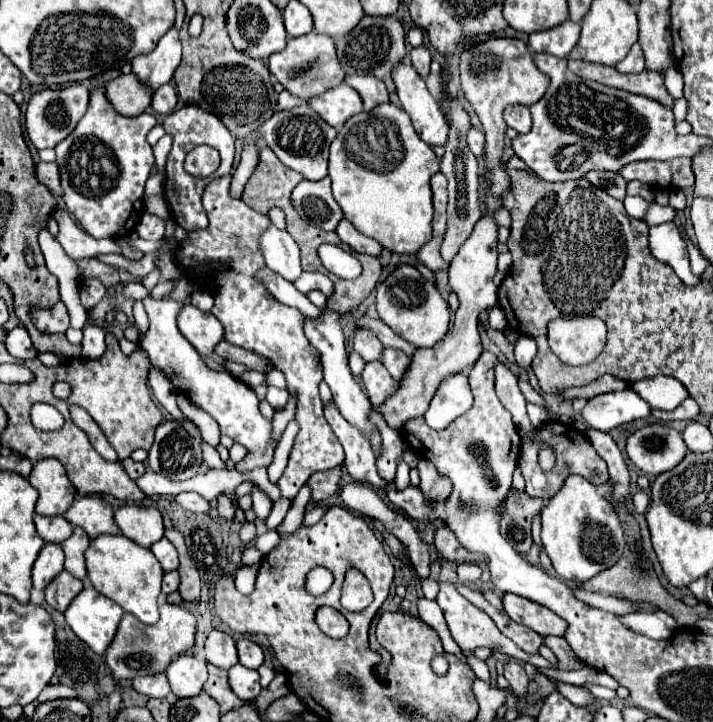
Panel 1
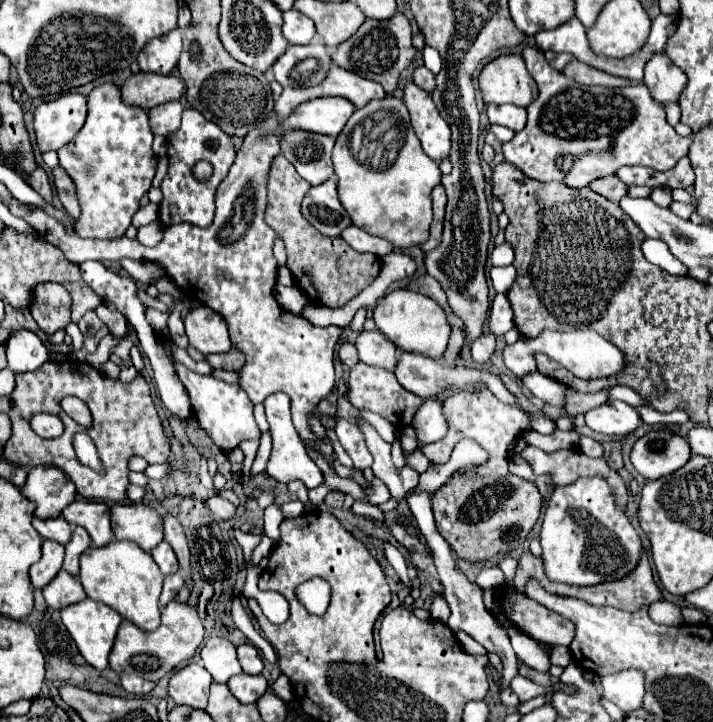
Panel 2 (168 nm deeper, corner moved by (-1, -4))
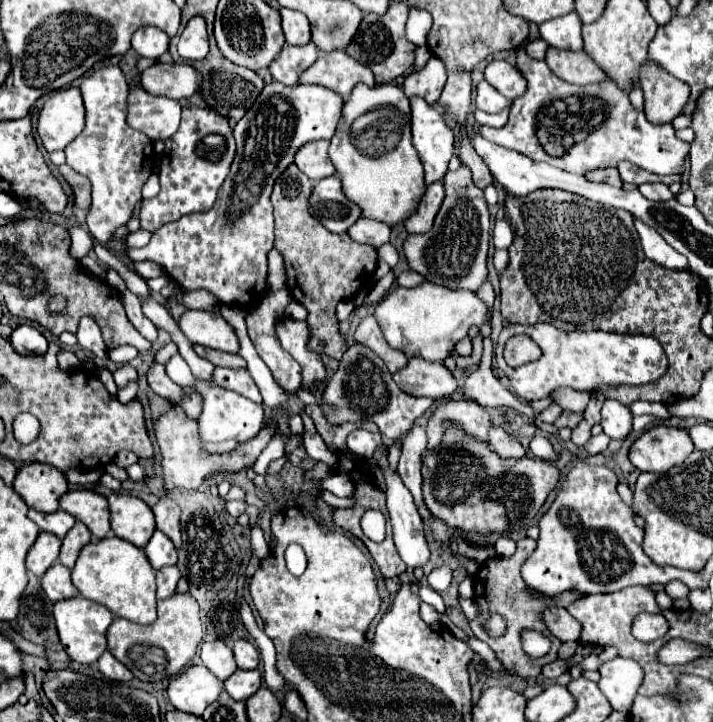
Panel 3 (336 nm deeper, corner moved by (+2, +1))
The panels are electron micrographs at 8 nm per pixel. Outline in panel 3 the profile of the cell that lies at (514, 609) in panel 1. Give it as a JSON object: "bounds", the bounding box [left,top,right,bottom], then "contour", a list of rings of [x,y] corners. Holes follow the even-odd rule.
{"bounds":[542,607,582,641],"contour":[[[564,607],[544,609],[542,619],[544,619],[548,631],[554,637],[558,637],[560,641],[578,641],[578,635],[580,635],[582,627]]]}

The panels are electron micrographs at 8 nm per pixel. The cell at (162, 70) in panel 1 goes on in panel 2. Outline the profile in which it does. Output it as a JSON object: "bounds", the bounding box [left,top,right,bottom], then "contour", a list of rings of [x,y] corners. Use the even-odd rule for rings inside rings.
{"bounds":[137,30,181,74],"contour":[[[173,30],[165,36],[157,36],[145,44],[139,52],[137,62],[141,72],[155,72],[155,74],[171,74],[177,66],[181,54],[181,30]]]}

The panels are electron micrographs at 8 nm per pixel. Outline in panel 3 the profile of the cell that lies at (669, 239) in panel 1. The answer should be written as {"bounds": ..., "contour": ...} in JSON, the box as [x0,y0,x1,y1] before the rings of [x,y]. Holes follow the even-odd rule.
{"bounds":[634,219,688,271],"contour":[[[640,219],[634,221],[636,225],[636,231],[640,235],[640,241],[642,241],[642,249],[646,253],[646,257],[654,263],[658,263],[660,267],[666,267],[666,269],[674,269],[674,271],[682,271],[682,269],[688,269],[688,263],[686,263],[686,257],[678,251],[674,251],[664,239],[662,235],[658,235],[652,227],[646,227]]]}

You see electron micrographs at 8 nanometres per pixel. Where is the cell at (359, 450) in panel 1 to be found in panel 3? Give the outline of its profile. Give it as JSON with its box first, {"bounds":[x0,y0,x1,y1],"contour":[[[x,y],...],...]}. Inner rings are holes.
{"bounds":[346,429,382,459],"contour":[[[364,429],[352,431],[346,439],[348,451],[354,453],[356,457],[364,457],[364,459],[372,457],[374,447],[378,447],[378,443],[382,443],[382,435],[380,433],[370,433],[370,431],[364,431]]]}

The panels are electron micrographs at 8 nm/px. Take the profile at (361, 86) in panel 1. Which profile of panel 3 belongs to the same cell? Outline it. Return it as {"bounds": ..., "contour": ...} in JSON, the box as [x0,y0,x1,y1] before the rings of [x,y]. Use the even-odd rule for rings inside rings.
{"bounds":[298,51,374,99],"contour":[[[330,51],[318,57],[318,61],[306,69],[298,83],[314,83],[328,87],[342,95],[344,99],[350,97],[352,89],[358,83],[364,83],[368,87],[374,87],[374,75],[368,67],[362,67],[362,63],[350,59],[344,51]]]}

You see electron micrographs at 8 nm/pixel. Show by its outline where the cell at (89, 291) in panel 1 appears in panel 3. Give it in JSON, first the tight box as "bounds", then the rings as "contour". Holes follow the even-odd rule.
{"bounds":[76,315,108,359],"contour":[[[84,315],[84,317],[80,319],[80,327],[78,327],[76,337],[78,337],[78,345],[80,345],[84,351],[90,351],[90,353],[94,353],[96,357],[102,357],[102,359],[108,357],[108,349],[106,349],[106,345],[104,345],[102,331],[100,331],[98,323],[96,323],[92,317]]]}

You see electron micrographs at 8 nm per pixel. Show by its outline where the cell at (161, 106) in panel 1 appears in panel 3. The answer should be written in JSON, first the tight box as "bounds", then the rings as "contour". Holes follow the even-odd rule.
{"bounds":[128,89,180,141],"contour":[[[132,89],[128,99],[128,123],[146,133],[152,141],[168,139],[180,125],[180,103],[168,97],[148,95],[144,89]]]}

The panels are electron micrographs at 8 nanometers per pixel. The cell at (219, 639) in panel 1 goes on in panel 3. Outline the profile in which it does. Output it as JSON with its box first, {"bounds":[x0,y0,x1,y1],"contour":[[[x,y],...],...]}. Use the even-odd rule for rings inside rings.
{"bounds":[202,639,238,681],"contour":[[[220,639],[216,641],[206,641],[202,643],[202,663],[220,679],[220,681],[226,681],[238,667],[234,663],[234,653],[232,649],[222,643]]]}

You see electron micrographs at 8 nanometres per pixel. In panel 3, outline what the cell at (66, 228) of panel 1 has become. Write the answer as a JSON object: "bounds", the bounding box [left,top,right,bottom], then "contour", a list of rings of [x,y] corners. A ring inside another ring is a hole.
{"bounds":[134,261,164,281],"contour":[[[136,261],[136,263],[134,263],[134,271],[136,271],[142,279],[146,279],[146,281],[152,279],[152,277],[164,275],[162,267],[156,265],[156,263],[152,263],[152,261]]]}

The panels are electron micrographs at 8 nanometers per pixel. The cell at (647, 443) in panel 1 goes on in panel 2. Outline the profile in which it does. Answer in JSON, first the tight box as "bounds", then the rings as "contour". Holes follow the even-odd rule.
{"bounds":[631,430,691,480],"contour":[[[653,430],[639,438],[631,450],[631,462],[635,470],[647,478],[657,480],[673,474],[685,466],[691,458],[691,448],[687,440],[679,434]]]}

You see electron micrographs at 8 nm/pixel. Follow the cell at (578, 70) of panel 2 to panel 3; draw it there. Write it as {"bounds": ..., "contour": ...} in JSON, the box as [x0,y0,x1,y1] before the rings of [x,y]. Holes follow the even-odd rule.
{"bounds":[546,47,610,85],"contour":[[[550,47],[546,53],[546,63],[554,75],[574,85],[588,85],[610,79],[606,71],[602,71],[584,51],[566,51]]]}

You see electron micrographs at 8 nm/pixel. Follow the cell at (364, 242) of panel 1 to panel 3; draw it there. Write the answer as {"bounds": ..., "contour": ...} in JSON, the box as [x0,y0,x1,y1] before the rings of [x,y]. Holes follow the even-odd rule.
{"bounds":[348,219,390,247],"contour":[[[358,219],[350,229],[348,235],[352,241],[356,243],[366,243],[372,247],[382,247],[384,243],[388,243],[390,237],[390,227],[386,227],[384,223],[376,223],[372,219]]]}

